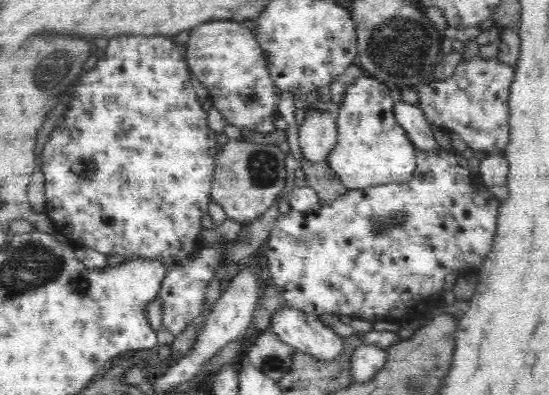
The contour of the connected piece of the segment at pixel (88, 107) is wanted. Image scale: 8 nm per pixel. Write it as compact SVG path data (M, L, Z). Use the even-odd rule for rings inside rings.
M119 36L113 38L107 46L107 54L105 58L98 60L95 70L85 71L81 74L77 88L73 92L73 102L71 108L67 110L65 118L59 122L59 126L55 127L49 142L43 148L43 166L41 171L45 178L45 213L52 220L56 233L69 241L72 248L89 248L103 255L121 254L125 257L125 262L133 262L133 260L159 260L162 264L166 264L167 270L175 264L187 262L189 258L193 258L195 253L199 252L200 244L198 235L201 230L201 217L207 212L210 200L210 190L213 182L213 173L215 170L216 158L218 155L216 135L217 133L208 126L208 114L203 111L195 88L191 86L191 72L187 68L185 62L185 48L175 44L169 36L161 36L161 38L147 38L147 36ZM89 162L95 164L95 168L91 174L88 174L83 167Z

